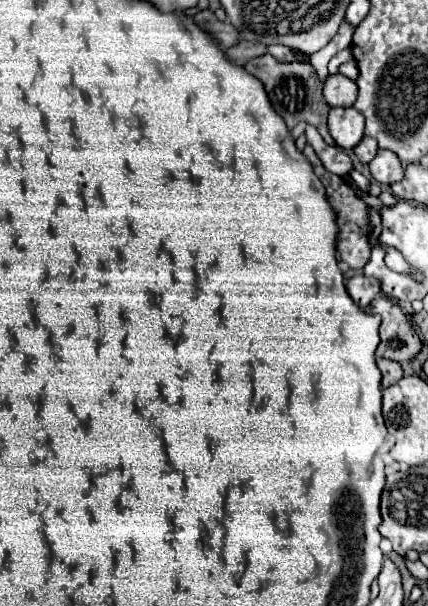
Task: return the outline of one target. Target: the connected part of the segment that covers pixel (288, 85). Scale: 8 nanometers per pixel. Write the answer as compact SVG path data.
M265 52L263 56L257 56L253 60L247 60L243 64L243 68L253 74L255 78L259 78L265 86L265 92L271 100L271 106L275 108L275 112L285 120L287 128L293 130L299 122L311 124L319 130L319 134L323 136L323 140L331 146L335 146L333 138L327 132L327 114L329 114L329 106L321 96L321 88L323 84L315 78L315 72L311 68L309 62L291 62L291 64L283 64L279 60L275 60L269 52Z

